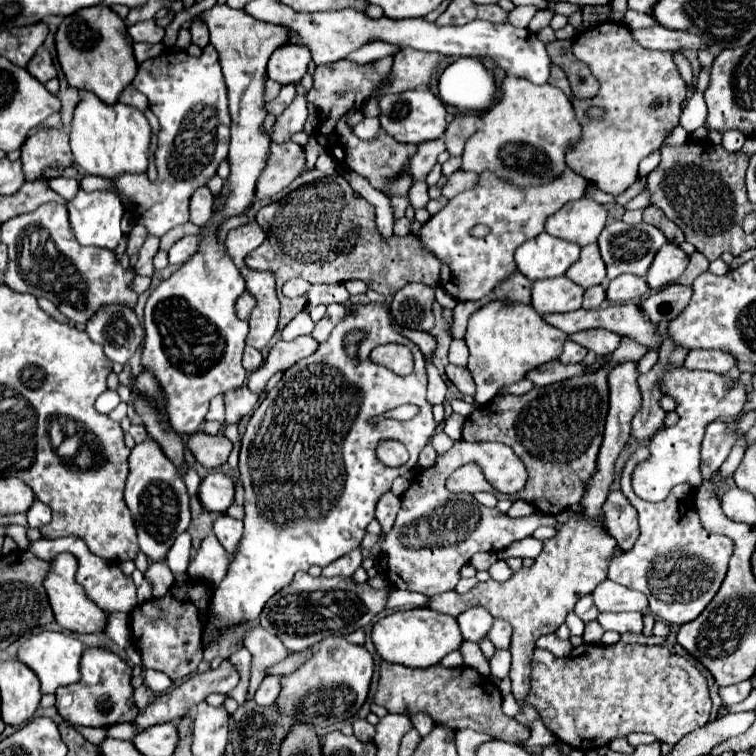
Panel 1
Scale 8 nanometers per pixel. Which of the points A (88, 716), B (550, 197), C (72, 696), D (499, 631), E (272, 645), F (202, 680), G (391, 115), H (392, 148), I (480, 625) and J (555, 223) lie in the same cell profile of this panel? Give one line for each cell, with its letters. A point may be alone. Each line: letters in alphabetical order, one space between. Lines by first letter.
A C
B
D
E
F
G
H
I
J

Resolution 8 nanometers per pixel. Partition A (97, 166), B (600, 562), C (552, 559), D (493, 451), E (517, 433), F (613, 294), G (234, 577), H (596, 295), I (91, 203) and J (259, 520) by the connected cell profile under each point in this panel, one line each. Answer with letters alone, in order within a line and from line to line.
A
B C
D
E
F
G J
H
I

